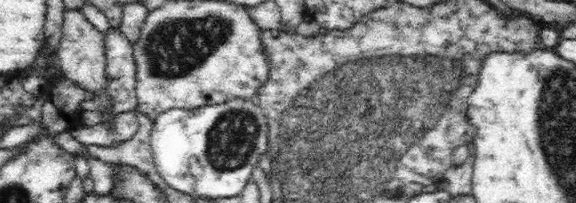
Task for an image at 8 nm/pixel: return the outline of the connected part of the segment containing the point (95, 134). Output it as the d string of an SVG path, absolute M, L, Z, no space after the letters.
M126 112L92 126L74 128L70 133L74 139L85 146L96 145L103 149L113 149L113 147L133 139L138 127L135 113Z

